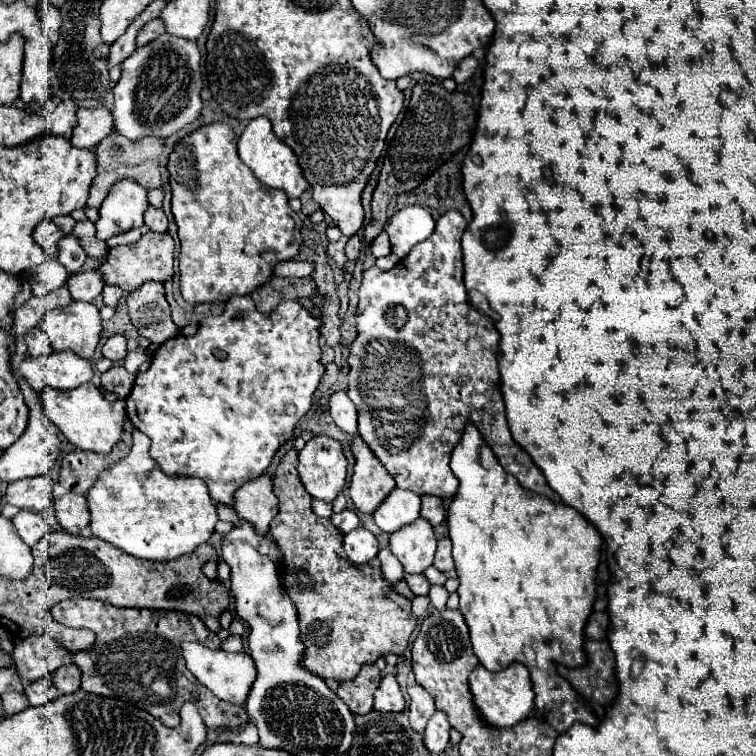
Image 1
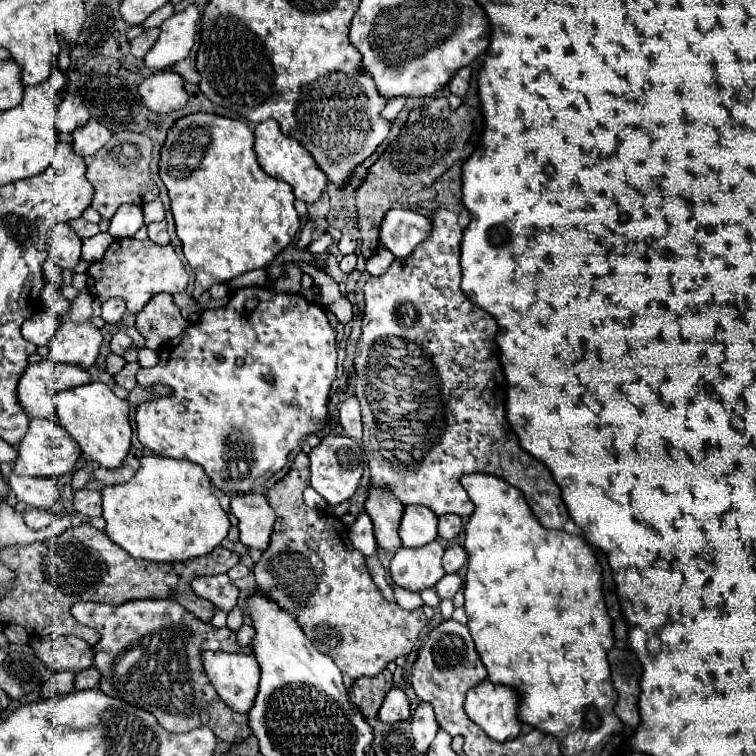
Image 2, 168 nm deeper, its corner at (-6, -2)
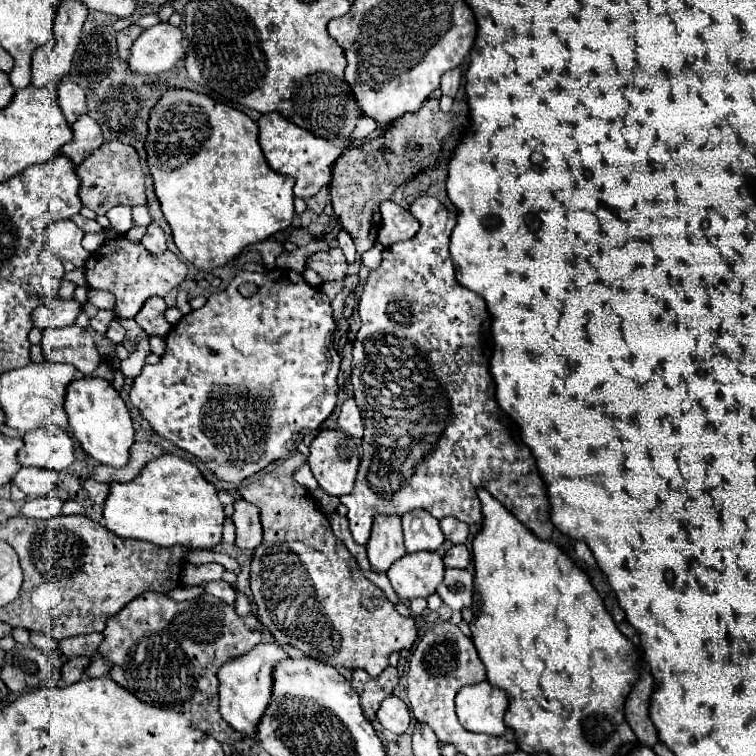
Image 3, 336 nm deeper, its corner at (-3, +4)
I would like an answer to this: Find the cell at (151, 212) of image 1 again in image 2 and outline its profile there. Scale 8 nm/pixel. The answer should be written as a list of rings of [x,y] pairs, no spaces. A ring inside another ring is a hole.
[[[166,221],[150,223],[148,225],[148,239],[154,241],[156,245],[168,245],[170,243],[170,237],[166,233]]]

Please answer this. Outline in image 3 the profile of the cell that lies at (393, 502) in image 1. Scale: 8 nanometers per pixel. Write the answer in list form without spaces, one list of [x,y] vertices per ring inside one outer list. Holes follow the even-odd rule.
[[[413,509],[413,513],[405,513],[403,533],[407,553],[437,551],[445,541],[439,521],[431,513],[425,513],[425,509]]]

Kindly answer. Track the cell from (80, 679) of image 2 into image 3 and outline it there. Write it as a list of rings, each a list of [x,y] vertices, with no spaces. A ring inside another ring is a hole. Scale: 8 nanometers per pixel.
[[[95,657],[91,659],[89,667],[85,669],[85,677],[105,677],[111,669],[111,661],[103,659],[103,657]]]

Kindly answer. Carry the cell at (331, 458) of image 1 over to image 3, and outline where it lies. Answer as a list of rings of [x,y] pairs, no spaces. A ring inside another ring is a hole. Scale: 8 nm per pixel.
[[[323,429],[313,439],[313,443],[309,445],[309,451],[311,451],[311,455],[309,455],[309,467],[311,467],[311,473],[317,479],[319,487],[327,495],[335,495],[335,497],[351,493],[353,483],[355,483],[355,475],[357,475],[357,469],[359,469],[359,463],[361,463],[359,461],[361,453],[359,453],[357,443],[347,433],[343,433],[343,431]]]

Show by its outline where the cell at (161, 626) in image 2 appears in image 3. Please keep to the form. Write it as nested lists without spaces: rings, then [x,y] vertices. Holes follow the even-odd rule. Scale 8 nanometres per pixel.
[[[143,593],[141,597],[129,601],[125,609],[107,619],[107,627],[103,631],[103,643],[99,645],[99,655],[113,661],[113,669],[109,677],[139,697],[143,703],[153,707],[173,709],[179,713],[191,715],[191,725],[201,731],[213,731],[213,737],[219,743],[237,743],[243,739],[241,733],[233,731],[219,713],[219,695],[217,695],[217,669],[229,661],[231,657],[239,657],[261,643],[263,633],[259,631],[257,619],[253,615],[239,617],[235,609],[213,595],[205,595],[201,599],[177,603],[163,593]]]

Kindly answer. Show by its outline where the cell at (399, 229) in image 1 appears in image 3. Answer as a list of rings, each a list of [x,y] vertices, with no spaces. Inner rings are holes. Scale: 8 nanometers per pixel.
[[[393,201],[381,203],[381,229],[377,235],[377,241],[383,247],[389,247],[397,241],[411,239],[419,231],[419,221],[401,205]]]

